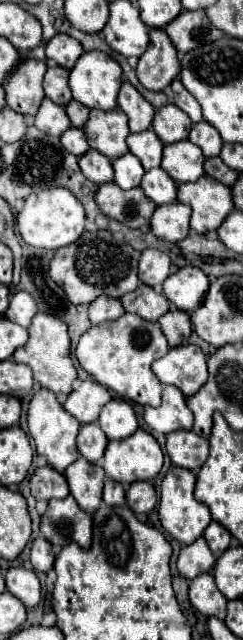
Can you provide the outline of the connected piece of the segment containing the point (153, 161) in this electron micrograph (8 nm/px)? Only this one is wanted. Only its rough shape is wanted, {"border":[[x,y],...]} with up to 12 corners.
{"border":[[153,129],[131,133],[129,151],[145,171],[159,167],[163,143]]}

